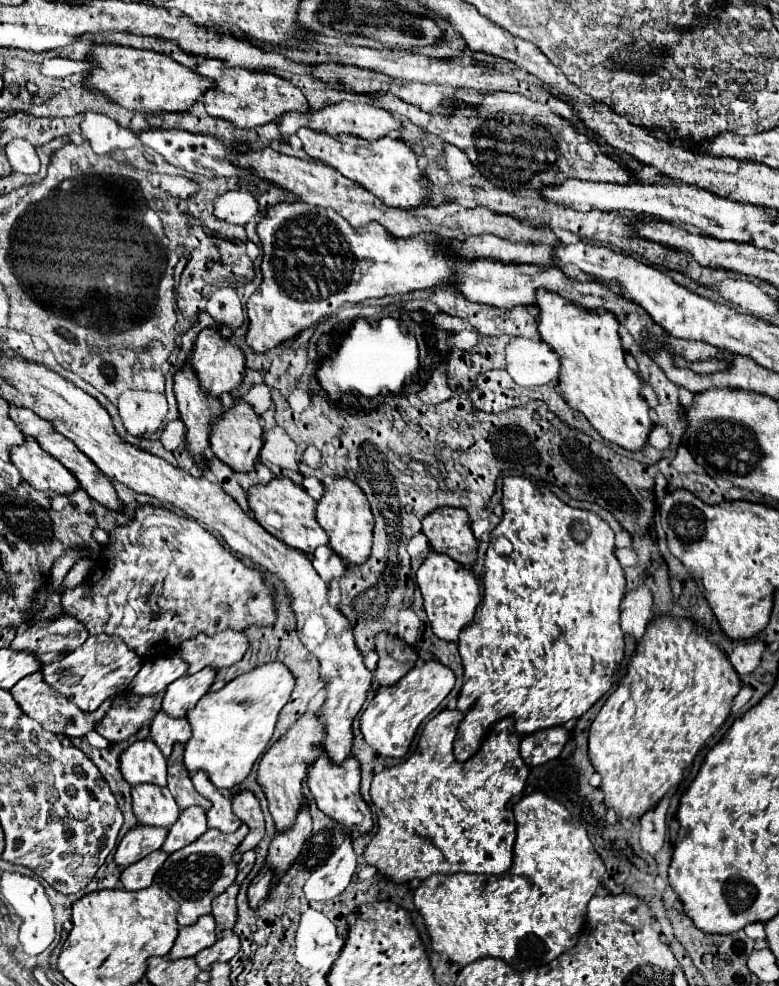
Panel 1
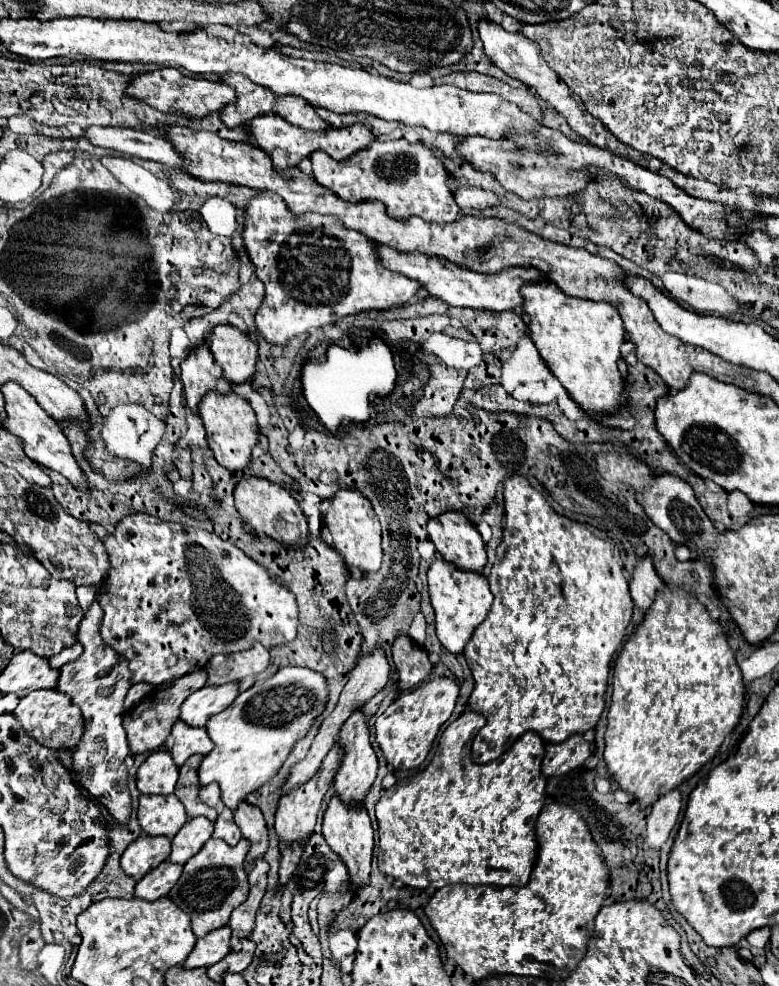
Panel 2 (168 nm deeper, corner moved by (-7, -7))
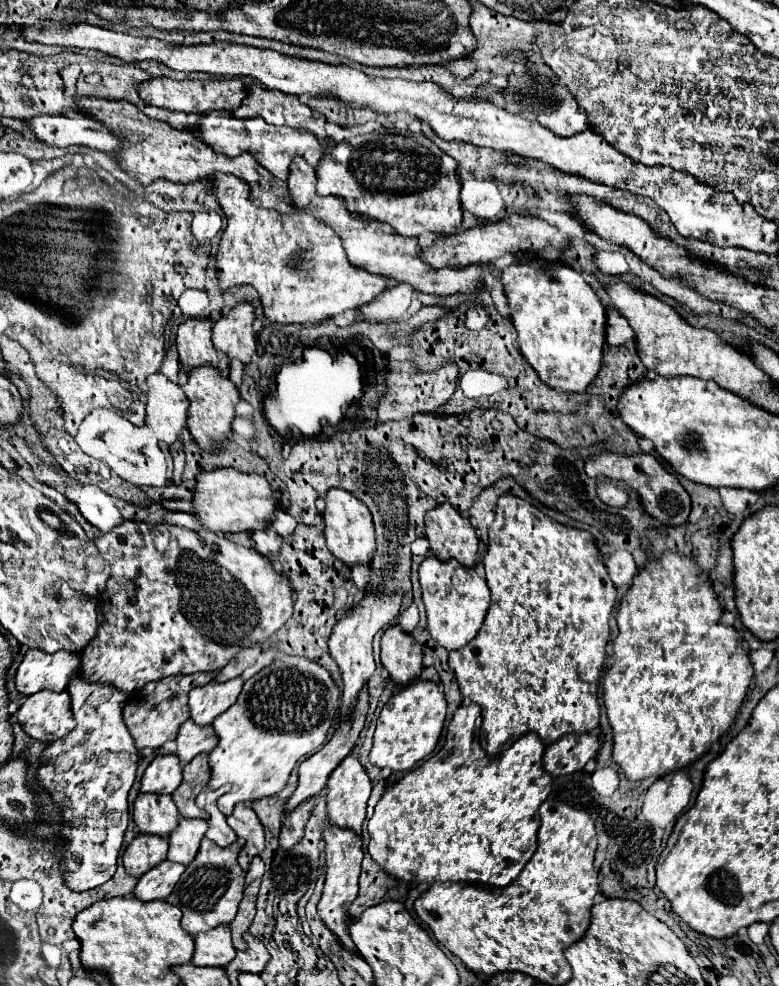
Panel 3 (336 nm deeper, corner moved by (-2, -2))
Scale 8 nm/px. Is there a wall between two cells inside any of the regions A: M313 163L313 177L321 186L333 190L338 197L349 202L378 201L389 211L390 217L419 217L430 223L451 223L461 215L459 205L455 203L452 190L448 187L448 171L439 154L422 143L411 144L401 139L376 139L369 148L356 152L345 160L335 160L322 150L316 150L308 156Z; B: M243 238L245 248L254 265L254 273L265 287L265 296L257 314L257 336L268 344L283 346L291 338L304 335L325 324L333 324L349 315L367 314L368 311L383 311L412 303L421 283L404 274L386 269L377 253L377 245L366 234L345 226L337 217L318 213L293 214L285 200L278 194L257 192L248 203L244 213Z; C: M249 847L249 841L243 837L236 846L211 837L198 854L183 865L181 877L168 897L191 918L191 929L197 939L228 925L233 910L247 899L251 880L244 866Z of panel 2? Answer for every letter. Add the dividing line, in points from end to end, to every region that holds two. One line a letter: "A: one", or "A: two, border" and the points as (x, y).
A: one
B: one
C: one

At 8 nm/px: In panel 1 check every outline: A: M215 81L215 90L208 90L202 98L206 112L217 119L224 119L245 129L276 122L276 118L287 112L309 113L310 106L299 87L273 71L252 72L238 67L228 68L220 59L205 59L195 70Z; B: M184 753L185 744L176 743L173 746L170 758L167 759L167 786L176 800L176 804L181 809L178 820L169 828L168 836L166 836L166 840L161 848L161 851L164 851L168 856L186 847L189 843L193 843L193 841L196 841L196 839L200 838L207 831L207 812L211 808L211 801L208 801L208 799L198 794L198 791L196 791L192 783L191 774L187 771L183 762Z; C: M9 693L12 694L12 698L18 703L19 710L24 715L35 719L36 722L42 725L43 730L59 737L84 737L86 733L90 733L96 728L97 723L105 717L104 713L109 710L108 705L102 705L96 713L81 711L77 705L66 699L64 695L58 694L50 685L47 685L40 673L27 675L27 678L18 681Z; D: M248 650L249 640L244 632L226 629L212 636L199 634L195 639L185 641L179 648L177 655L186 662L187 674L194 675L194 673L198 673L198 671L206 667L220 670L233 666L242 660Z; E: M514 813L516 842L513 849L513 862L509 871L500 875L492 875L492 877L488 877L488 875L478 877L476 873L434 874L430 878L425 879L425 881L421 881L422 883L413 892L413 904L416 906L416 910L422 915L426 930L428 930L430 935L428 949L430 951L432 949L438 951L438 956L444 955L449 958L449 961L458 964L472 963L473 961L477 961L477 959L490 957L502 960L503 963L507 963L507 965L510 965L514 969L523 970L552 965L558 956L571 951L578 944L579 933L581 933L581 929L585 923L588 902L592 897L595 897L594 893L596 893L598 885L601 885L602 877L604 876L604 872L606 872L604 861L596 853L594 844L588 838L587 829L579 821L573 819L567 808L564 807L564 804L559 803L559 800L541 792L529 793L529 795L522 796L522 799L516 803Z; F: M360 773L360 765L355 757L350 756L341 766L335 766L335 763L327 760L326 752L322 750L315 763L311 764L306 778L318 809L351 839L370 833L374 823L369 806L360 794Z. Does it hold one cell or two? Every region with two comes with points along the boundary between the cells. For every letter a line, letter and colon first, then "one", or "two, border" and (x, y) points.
A: one
B: two, border (181, 810), (196, 805), (201, 806), (207, 811)
C: one
D: one
E: one
F: one

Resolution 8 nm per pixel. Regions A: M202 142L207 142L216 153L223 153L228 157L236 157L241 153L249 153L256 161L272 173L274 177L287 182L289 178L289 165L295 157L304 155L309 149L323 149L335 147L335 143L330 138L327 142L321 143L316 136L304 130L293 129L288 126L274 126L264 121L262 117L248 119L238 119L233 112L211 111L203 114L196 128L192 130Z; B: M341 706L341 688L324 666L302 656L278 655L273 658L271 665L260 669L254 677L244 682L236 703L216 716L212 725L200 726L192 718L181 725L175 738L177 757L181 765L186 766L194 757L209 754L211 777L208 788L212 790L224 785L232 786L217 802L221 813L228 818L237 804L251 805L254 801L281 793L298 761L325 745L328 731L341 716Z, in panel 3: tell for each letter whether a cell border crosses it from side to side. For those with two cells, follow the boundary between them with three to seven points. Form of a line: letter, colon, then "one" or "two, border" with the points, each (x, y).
A: one
B: two, border (212, 724), (218, 743), (209, 754)

